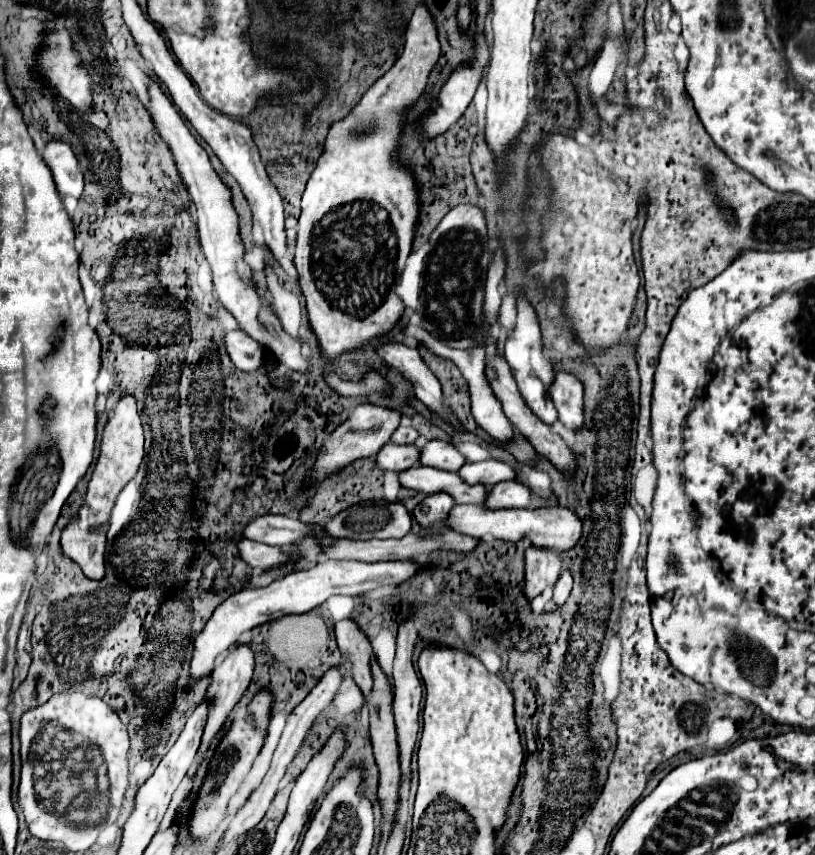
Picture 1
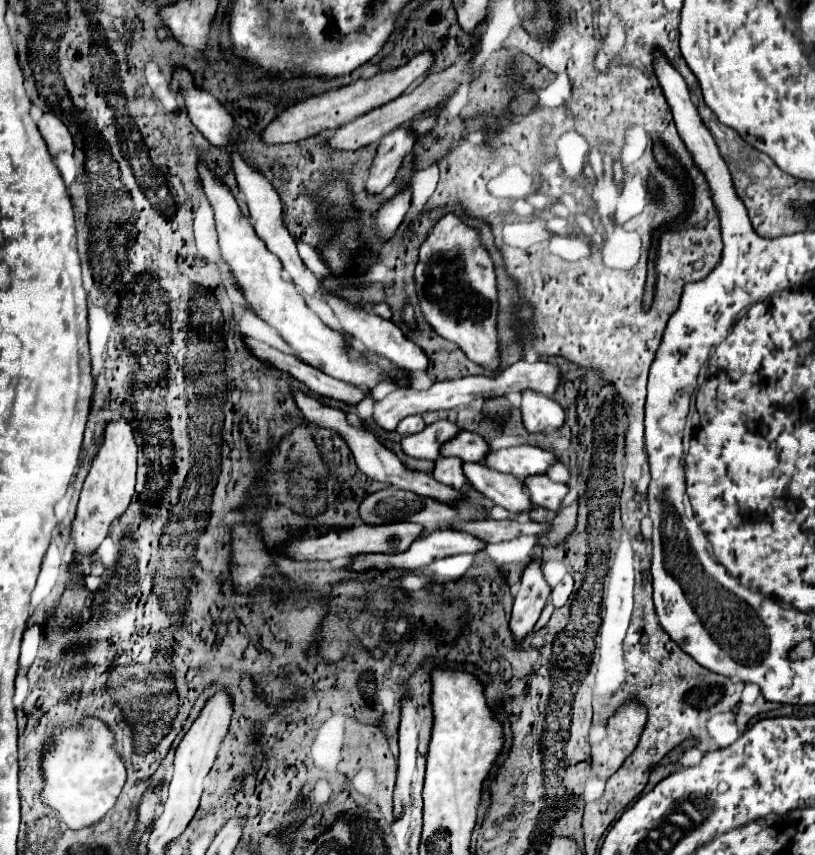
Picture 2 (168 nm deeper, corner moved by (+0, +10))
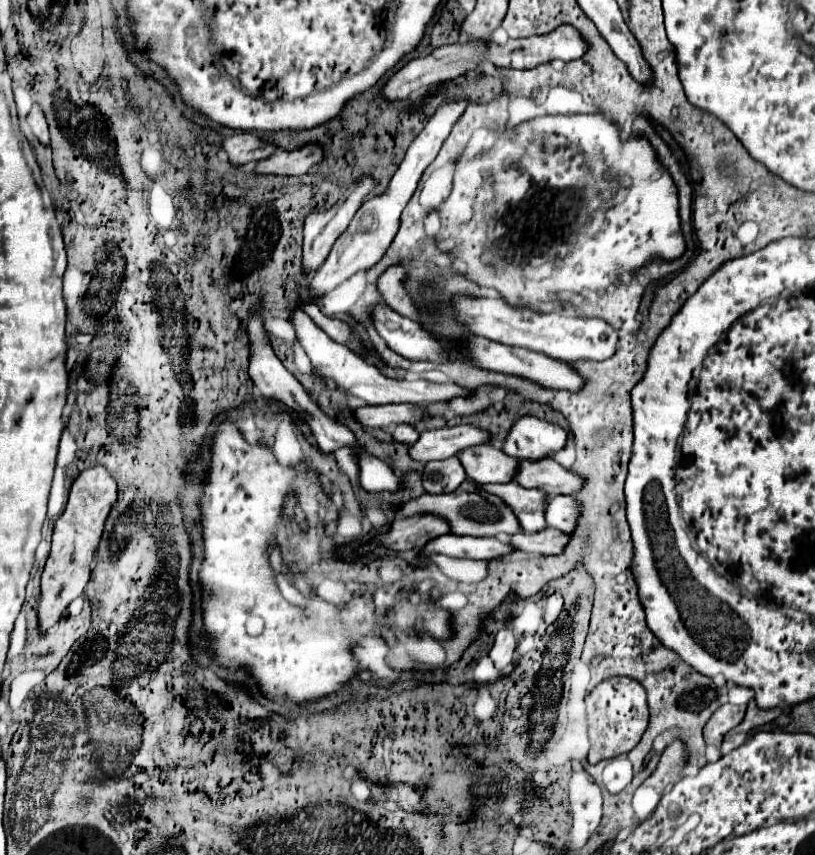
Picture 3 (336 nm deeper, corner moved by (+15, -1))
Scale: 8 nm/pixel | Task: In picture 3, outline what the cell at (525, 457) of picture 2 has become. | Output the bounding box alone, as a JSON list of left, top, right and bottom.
[513,458,581,494]

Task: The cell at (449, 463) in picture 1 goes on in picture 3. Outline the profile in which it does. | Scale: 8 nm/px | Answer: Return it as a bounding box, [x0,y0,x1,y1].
[457,444,517,484]

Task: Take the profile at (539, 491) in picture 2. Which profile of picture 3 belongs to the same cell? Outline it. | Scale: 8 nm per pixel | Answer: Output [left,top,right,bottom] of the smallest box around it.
[545,496,579,534]

